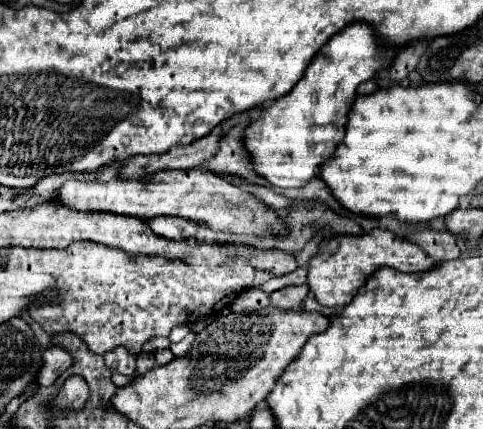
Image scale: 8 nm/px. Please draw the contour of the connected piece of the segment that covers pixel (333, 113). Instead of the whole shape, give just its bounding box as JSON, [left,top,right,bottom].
[243,23,397,187]

